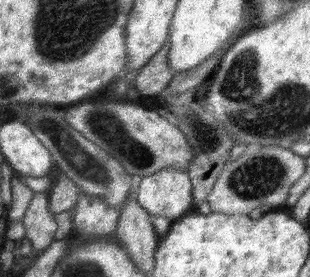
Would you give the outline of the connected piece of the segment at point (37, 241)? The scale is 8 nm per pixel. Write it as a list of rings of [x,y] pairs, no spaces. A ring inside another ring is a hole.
[[[48,192],[33,194],[22,222],[24,228],[26,228],[25,238],[30,240],[34,252],[40,254],[53,243],[57,222],[54,215],[49,211]]]

